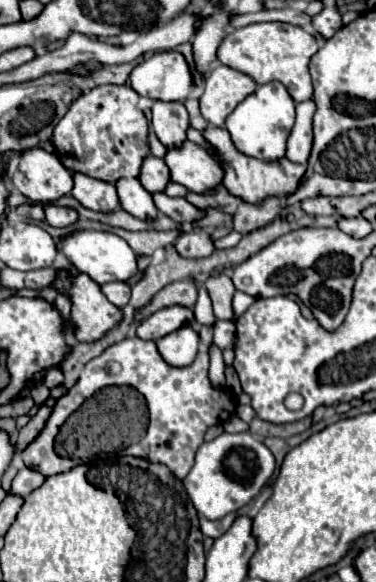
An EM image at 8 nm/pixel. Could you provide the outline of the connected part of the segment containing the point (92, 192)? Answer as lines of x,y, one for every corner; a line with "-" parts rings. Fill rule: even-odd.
74,174
72,196
88,210
94,212
114,212
120,208
114,184
94,180
84,174

